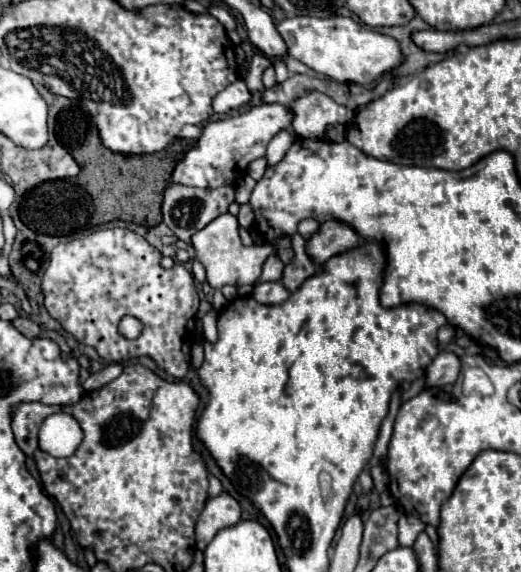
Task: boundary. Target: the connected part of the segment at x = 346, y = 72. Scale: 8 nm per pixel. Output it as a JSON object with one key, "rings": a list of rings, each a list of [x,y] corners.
{"rings":[[[287,17],[277,23],[277,31],[287,43],[289,55],[335,81],[369,85],[403,61],[399,43],[393,37],[371,31],[351,17]]]}

